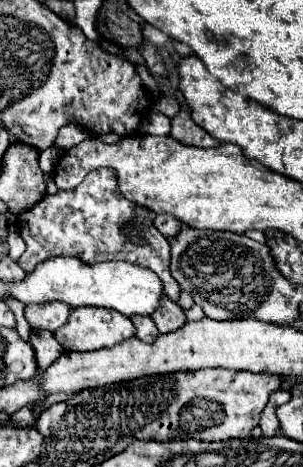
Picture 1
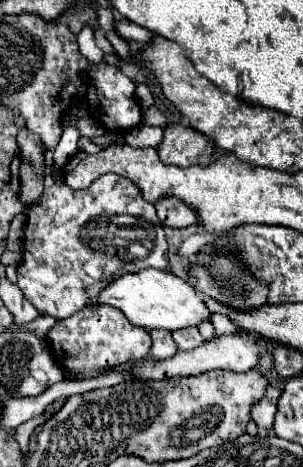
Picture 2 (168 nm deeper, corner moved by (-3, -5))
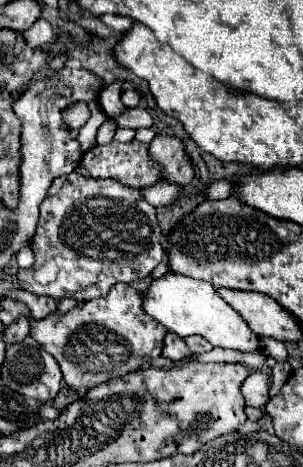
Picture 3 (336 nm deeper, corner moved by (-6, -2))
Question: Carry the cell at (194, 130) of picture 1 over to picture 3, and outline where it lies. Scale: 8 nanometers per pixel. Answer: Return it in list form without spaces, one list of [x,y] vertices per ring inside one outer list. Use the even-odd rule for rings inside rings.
[[[156,135],[150,143],[150,155],[164,167],[164,179],[188,185],[194,179],[192,159],[184,149],[184,143],[176,135]]]

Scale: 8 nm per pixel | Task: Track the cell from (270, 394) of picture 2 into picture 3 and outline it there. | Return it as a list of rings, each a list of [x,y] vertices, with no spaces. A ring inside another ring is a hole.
[[[252,371],[250,377],[244,381],[242,395],[248,407],[264,409],[270,399],[270,377],[264,371]]]

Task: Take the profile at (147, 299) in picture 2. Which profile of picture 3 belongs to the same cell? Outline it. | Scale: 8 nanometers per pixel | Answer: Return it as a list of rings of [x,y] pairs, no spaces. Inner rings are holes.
[[[166,273],[164,277],[152,279],[142,293],[144,293],[144,301],[142,301],[144,313],[148,313],[152,319],[156,319],[168,331],[180,337],[202,335],[212,345],[240,349],[240,351],[256,351],[260,347],[258,337],[248,329],[244,319],[240,319],[240,315],[216,293],[212,283],[196,281],[192,277],[178,273]]]

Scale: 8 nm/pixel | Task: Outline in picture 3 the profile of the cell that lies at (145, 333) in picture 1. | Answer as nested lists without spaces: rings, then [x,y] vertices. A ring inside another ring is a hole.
[[[166,333],[164,337],[164,349],[162,349],[162,355],[168,357],[168,359],[182,359],[186,355],[190,355],[186,343],[182,337],[178,337],[176,333]]]

